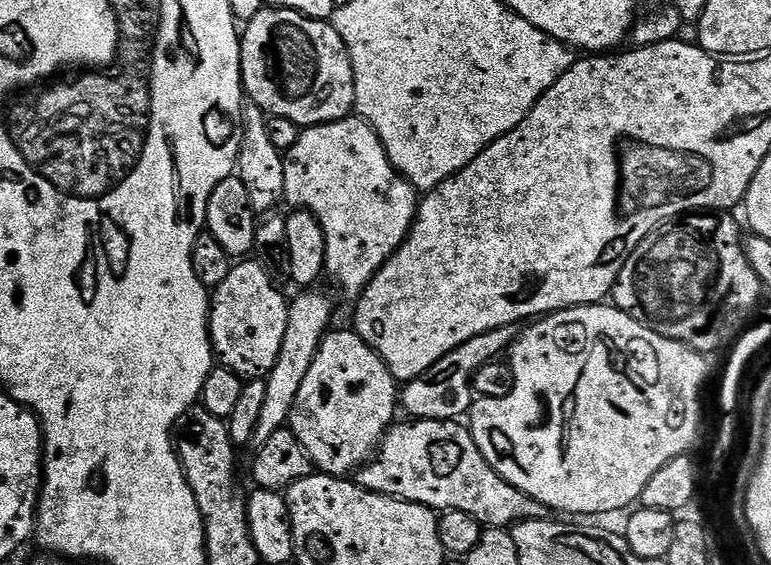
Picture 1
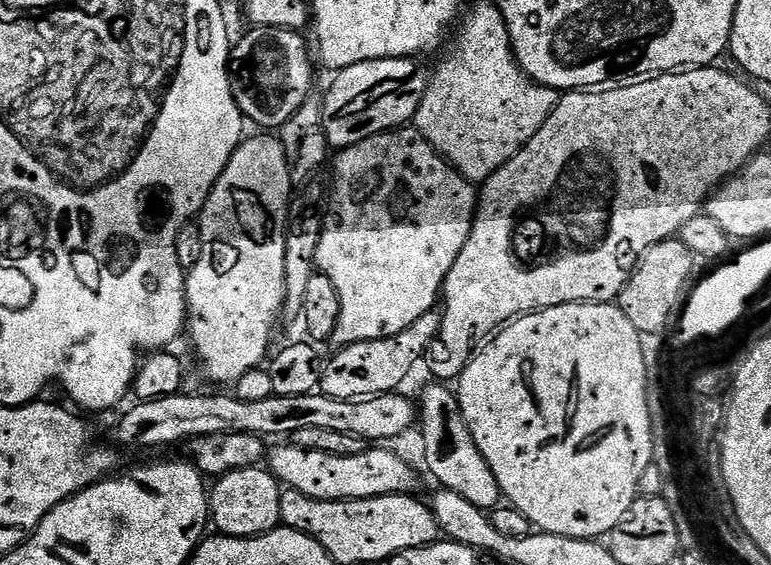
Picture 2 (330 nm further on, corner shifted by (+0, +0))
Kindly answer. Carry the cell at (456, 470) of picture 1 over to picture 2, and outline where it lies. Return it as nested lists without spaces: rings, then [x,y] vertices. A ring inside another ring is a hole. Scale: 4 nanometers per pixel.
[[[285,443],[285,448],[271,449],[270,471],[285,489],[293,492],[301,492],[315,500],[369,500],[375,496],[399,496],[412,494],[416,488],[416,472],[396,452],[387,452],[387,447],[372,446],[367,452],[359,452],[353,456],[335,456],[334,454],[322,454],[318,450],[302,450],[295,444]]]

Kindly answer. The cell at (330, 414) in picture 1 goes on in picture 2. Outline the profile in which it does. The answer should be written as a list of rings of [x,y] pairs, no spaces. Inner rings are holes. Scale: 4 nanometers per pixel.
[[[428,312],[414,326],[402,330],[397,336],[387,336],[385,340],[367,340],[352,344],[349,348],[341,348],[335,353],[332,361],[322,368],[319,391],[330,398],[339,400],[359,400],[369,396],[392,394],[396,388],[412,372],[416,359],[427,353],[430,342],[440,333],[441,313]]]

